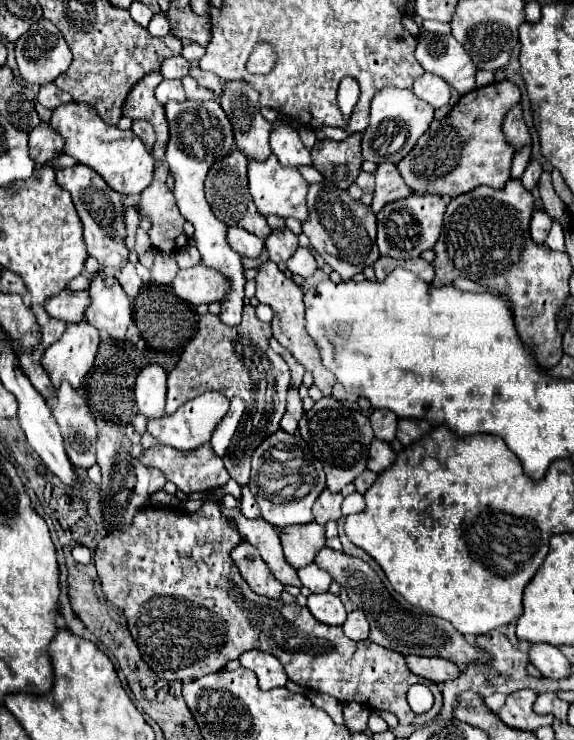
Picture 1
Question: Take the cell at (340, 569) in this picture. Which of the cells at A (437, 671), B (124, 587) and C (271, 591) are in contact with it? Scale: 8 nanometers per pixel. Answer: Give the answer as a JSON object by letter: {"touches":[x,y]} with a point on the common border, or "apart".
{"A":{"touches":[436,656]},"B":{"touches":[386,647]},"C":"apart"}

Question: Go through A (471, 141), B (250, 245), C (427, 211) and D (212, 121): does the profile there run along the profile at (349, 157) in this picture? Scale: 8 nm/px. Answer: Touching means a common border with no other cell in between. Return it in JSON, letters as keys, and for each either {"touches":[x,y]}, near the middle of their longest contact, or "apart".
{"A":"apart","B":"apart","C":"apart","D":"apart"}

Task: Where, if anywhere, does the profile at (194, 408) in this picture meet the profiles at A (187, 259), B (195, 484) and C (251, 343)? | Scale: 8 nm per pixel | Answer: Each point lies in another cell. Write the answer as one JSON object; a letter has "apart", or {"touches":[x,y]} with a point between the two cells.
{"A":"apart","B":{"touches":[184,449]},"C":{"touches":[196,396]}}

